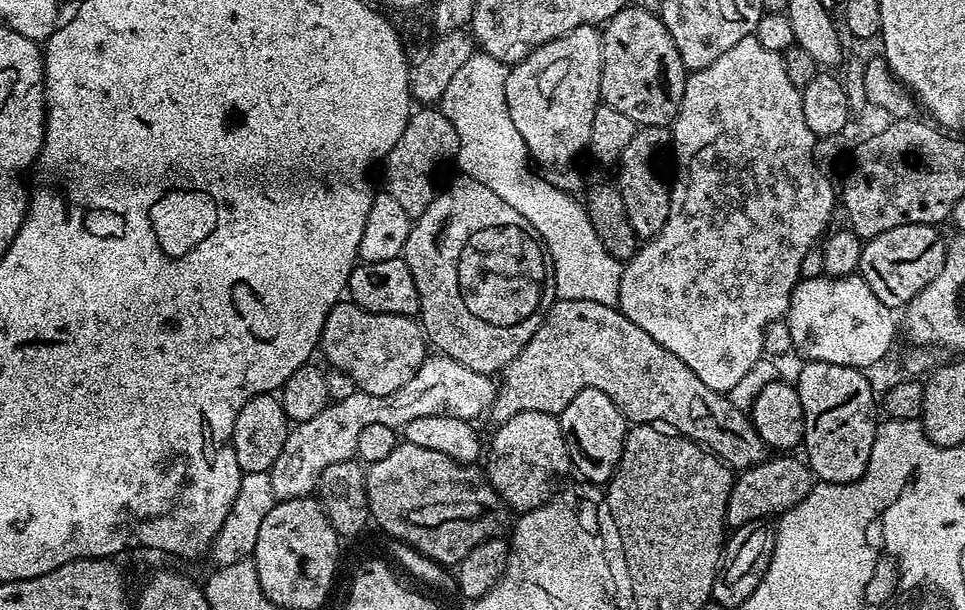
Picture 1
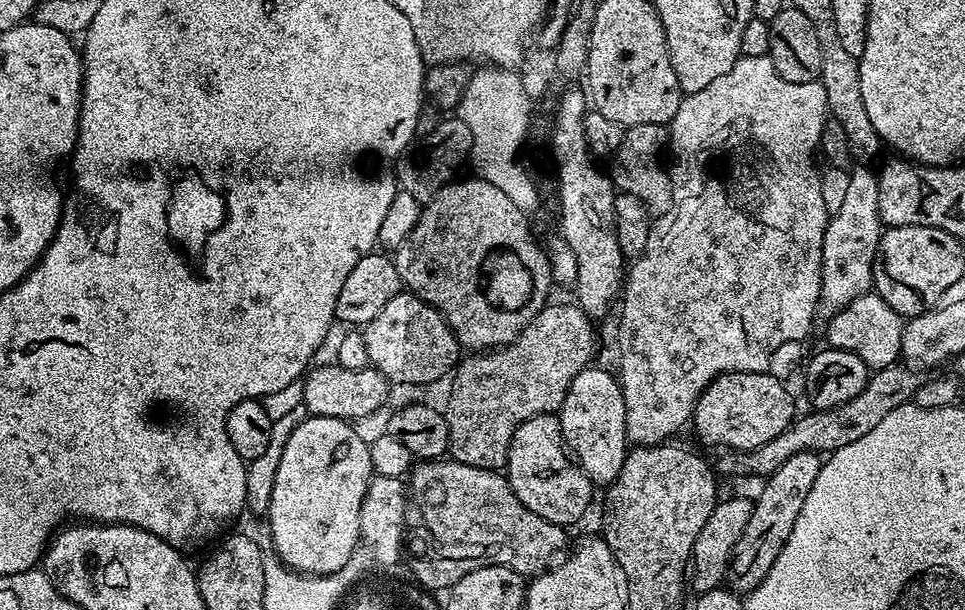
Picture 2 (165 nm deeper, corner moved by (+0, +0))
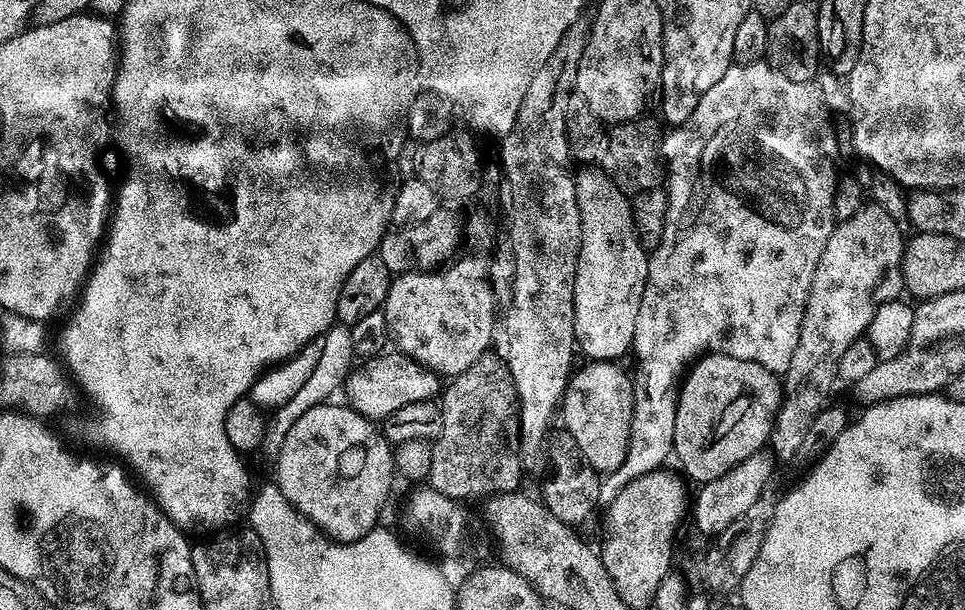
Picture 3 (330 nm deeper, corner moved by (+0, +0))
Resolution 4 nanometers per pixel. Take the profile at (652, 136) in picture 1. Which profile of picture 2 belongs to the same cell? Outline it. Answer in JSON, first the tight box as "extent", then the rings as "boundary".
{"extent":[610,124,672,217],"boundary":[[[643,124],[642,126],[634,126],[627,129],[622,138],[622,146],[618,146],[616,155],[611,157],[612,172],[610,171],[610,179],[619,191],[626,194],[634,194],[634,198],[638,198],[638,202],[642,202],[642,206],[646,206],[649,213],[655,214],[657,217],[667,217],[672,211],[672,182],[669,173],[660,165],[660,155],[665,155],[666,149],[670,144],[670,132],[663,124]]]}

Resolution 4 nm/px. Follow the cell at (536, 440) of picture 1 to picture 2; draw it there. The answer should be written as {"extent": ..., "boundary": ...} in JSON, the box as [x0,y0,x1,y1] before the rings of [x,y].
{"extent":[506,412,594,526],"boundary":[[[543,412],[534,418],[526,418],[526,422],[522,422],[522,426],[514,430],[508,447],[506,477],[514,494],[517,495],[518,502],[522,502],[526,510],[538,514],[538,518],[546,518],[546,522],[569,526],[568,524],[576,524],[583,516],[589,515],[587,506],[589,499],[594,495],[594,485],[590,477],[580,469],[580,465],[570,459],[566,451],[564,436],[560,432],[559,415]]]}

